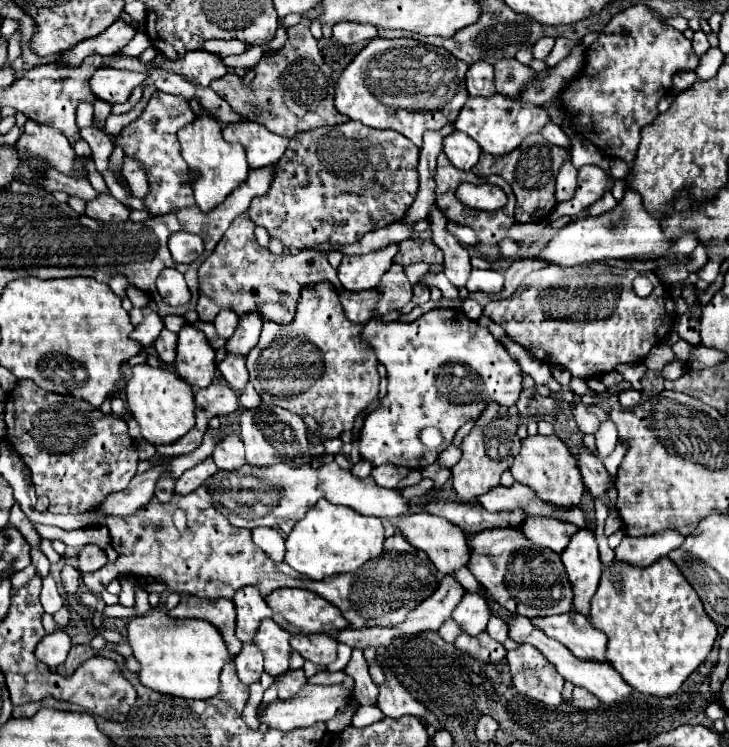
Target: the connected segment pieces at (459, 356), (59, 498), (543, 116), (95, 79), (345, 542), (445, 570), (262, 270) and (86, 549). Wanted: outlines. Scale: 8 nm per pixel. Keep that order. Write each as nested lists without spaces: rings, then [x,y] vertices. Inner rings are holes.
[[[432,309],[420,319],[412,323],[400,323],[400,321],[388,321],[372,319],[364,327],[364,341],[368,341],[374,347],[374,353],[378,361],[388,371],[388,393],[380,401],[378,409],[374,409],[360,431],[360,453],[362,459],[370,461],[374,467],[382,463],[394,463],[408,469],[424,469],[426,465],[432,465],[440,451],[446,449],[456,431],[470,419],[478,419],[482,411],[486,409],[486,403],[498,401],[506,407],[514,405],[518,401],[518,395],[522,391],[522,377],[520,367],[516,361],[508,355],[508,351],[502,347],[498,339],[494,339],[480,323],[468,319],[464,311],[460,309]],[[424,427],[438,427],[444,443],[436,451],[422,449],[420,443],[420,431]]]
[[[18,381],[14,391],[6,399],[4,421],[8,443],[30,469],[36,495],[46,495],[50,499],[48,511],[52,513],[90,511],[102,505],[106,495],[126,489],[130,479],[136,475],[138,451],[128,435],[126,423],[122,419],[116,419],[114,415],[104,415],[100,409],[88,405],[82,399],[48,393],[32,381]]]
[[[496,93],[488,99],[470,97],[454,125],[458,131],[464,131],[466,135],[470,135],[482,147],[484,153],[498,157],[498,155],[504,155],[504,153],[510,153],[512,149],[516,149],[530,133],[538,133],[538,129],[544,127],[546,123],[550,123],[550,119],[542,107],[520,105],[520,103],[512,101],[510,97],[500,97],[500,93]]]
[[[98,69],[90,77],[90,89],[96,99],[102,99],[110,105],[128,101],[134,87],[142,85],[148,75],[144,73],[124,73],[122,69]]]
[[[318,501],[306,517],[294,525],[292,533],[286,537],[286,557],[284,561],[298,573],[320,581],[324,575],[352,573],[362,567],[368,559],[378,557],[384,543],[384,527],[376,517],[364,517],[354,509],[332,505],[328,501]]]
[[[430,513],[404,515],[398,519],[398,529],[404,535],[404,539],[410,545],[414,545],[414,549],[424,551],[428,555],[428,559],[434,563],[442,577],[464,567],[468,561],[468,537],[464,537],[464,533],[456,525],[450,525],[450,521],[444,521],[442,517]]]
[[[248,215],[236,217],[236,221],[228,227],[214,253],[200,265],[198,271],[198,305],[196,313],[200,321],[208,321],[210,315],[222,309],[234,309],[238,315],[244,315],[252,309],[260,309],[262,317],[272,319],[276,323],[290,323],[294,317],[294,309],[300,297],[300,289],[304,283],[314,283],[328,279],[338,285],[336,269],[328,263],[320,253],[312,253],[312,249],[302,249],[300,253],[280,253],[278,257],[270,253],[266,247],[260,247],[254,237],[252,221]],[[210,303],[210,307],[208,307]]]
[[[84,545],[78,553],[78,571],[80,573],[92,573],[98,571],[100,567],[104,567],[108,563],[104,549],[96,547],[96,545]]]

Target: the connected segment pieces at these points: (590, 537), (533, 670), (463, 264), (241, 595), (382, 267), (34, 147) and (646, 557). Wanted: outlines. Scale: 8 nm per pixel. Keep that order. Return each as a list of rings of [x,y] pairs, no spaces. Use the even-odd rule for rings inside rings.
[[[580,529],[576,535],[572,535],[568,549],[564,549],[562,553],[562,563],[574,591],[572,611],[588,617],[590,599],[598,589],[602,573],[598,543],[592,529]]]
[[[522,645],[508,651],[508,665],[512,673],[512,681],[516,689],[536,701],[546,705],[560,705],[562,703],[562,685],[564,679],[532,645]]]
[[[436,203],[432,205],[430,213],[428,213],[428,221],[430,221],[430,231],[432,231],[432,241],[436,247],[442,249],[444,253],[444,275],[448,277],[448,281],[454,287],[464,287],[468,281],[468,275],[472,271],[470,265],[470,253],[468,249],[464,249],[458,239],[446,231],[446,215],[436,207]]]
[[[256,587],[238,589],[232,601],[236,605],[236,637],[242,643],[250,643],[260,621],[272,617],[272,609],[268,609],[268,603]]]
[[[392,243],[384,249],[372,251],[368,255],[354,255],[342,257],[338,267],[340,283],[346,291],[366,291],[374,289],[380,277],[390,269],[394,255],[398,253],[398,245]]]
[[[28,121],[24,125],[24,133],[18,139],[18,147],[26,151],[28,155],[50,161],[64,175],[70,175],[76,179],[80,177],[78,173],[72,171],[76,153],[70,149],[68,139],[54,127],[48,127],[36,121]]]
[[[674,529],[660,531],[648,537],[624,537],[618,545],[618,559],[628,561],[638,567],[648,567],[654,561],[666,557],[670,551],[678,549],[684,543],[684,535]]]

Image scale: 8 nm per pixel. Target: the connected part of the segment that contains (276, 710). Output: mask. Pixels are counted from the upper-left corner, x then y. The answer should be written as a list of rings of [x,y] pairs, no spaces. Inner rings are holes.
[[[304,685],[300,689],[300,693],[292,699],[276,699],[272,703],[268,703],[268,707],[264,711],[258,711],[258,719],[262,723],[266,723],[268,727],[280,729],[280,731],[290,731],[290,729],[298,729],[298,727],[310,727],[318,721],[328,721],[332,719],[336,713],[344,711],[348,707],[348,699],[350,699],[350,691],[344,685],[332,685],[332,687],[324,687],[324,685]]]

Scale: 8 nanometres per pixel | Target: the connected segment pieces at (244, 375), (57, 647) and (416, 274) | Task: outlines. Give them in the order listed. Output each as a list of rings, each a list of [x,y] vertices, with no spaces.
[[[226,353],[224,359],[218,363],[218,371],[228,381],[228,385],[234,391],[240,391],[248,383],[248,369],[246,369],[246,357]]]
[[[58,631],[58,633],[46,635],[44,641],[40,641],[40,645],[36,647],[36,657],[40,661],[44,661],[50,669],[54,669],[66,661],[70,647],[72,647],[72,641],[70,641],[68,633]]]
[[[415,263],[404,267],[405,274],[412,287],[420,283],[421,277],[429,271],[430,266],[426,263]]]

